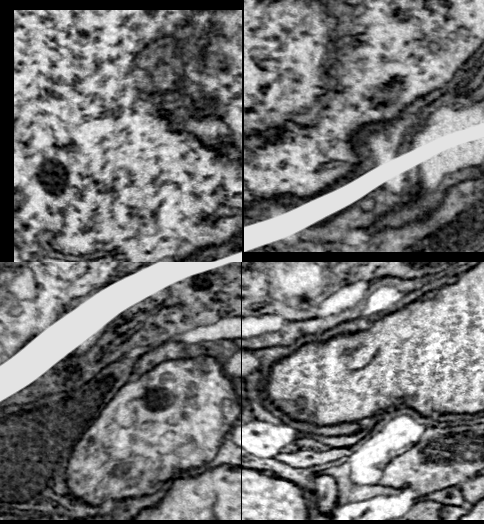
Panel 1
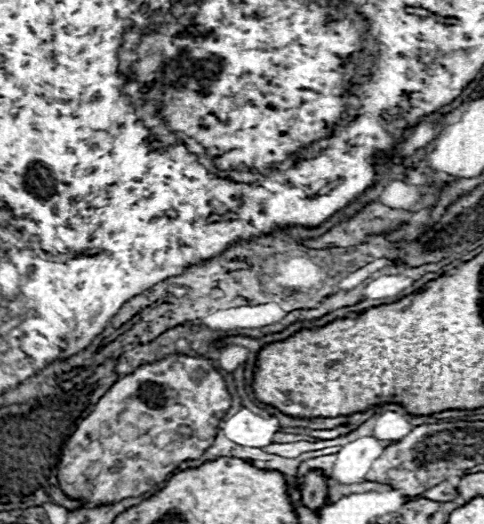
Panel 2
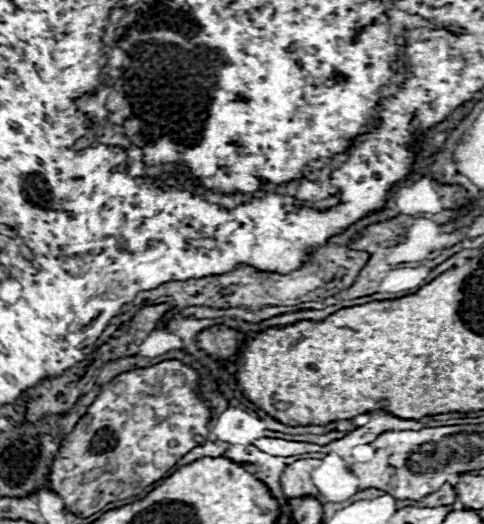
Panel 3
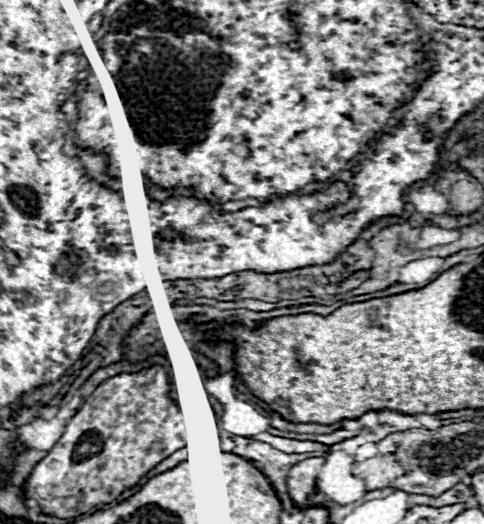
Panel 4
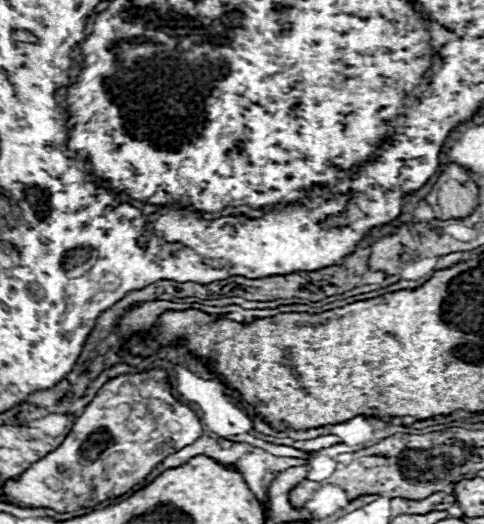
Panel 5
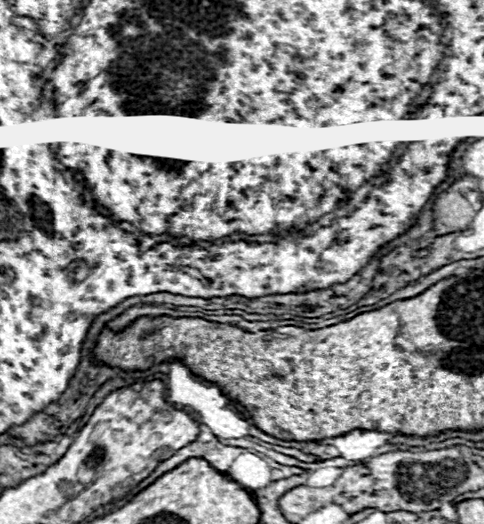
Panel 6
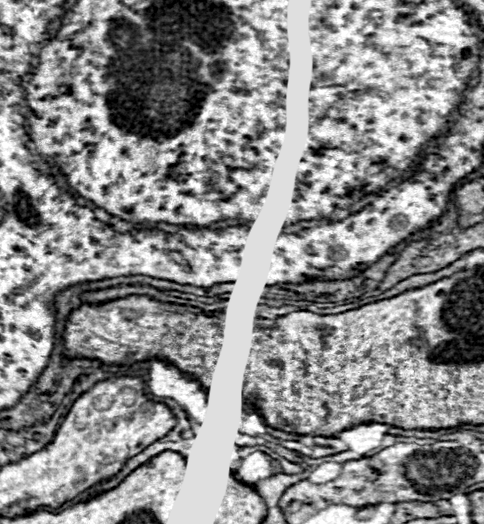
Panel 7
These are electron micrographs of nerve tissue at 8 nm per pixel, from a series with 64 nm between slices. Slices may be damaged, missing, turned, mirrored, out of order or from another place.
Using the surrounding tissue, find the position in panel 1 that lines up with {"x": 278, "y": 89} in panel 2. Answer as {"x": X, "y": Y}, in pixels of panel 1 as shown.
{"x": 273, "y": 67}

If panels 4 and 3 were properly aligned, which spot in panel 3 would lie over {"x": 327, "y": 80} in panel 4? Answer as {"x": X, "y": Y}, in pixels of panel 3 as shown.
{"x": 319, "y": 83}

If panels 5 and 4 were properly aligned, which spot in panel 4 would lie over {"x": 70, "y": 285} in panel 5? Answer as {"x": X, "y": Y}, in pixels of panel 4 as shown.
{"x": 64, "y": 287}

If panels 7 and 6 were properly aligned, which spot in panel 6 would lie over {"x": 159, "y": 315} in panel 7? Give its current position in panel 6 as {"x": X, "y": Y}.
{"x": 172, "y": 326}

